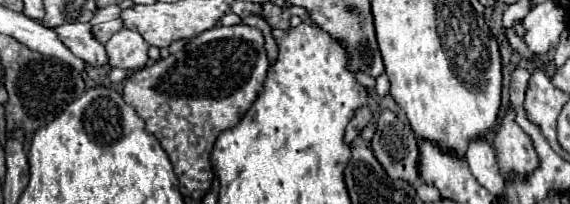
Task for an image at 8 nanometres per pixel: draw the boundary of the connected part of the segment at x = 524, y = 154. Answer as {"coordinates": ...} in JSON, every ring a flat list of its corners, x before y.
{"coordinates":[[508,110,500,128,496,130,494,148,498,154,500,170,508,176,526,176,538,168,538,156,526,132,514,122,514,112]]}

